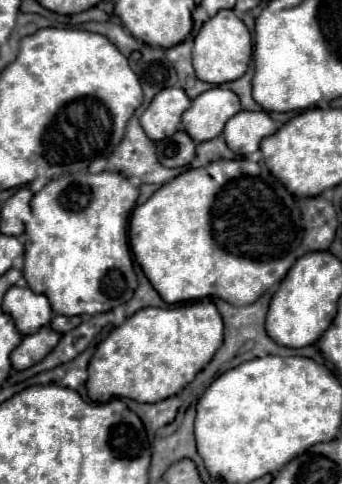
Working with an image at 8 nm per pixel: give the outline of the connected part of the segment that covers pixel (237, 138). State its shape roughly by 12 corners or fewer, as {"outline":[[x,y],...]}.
{"outline":[[240,111],[224,127],[236,155],[258,151],[276,131],[266,111]]}

